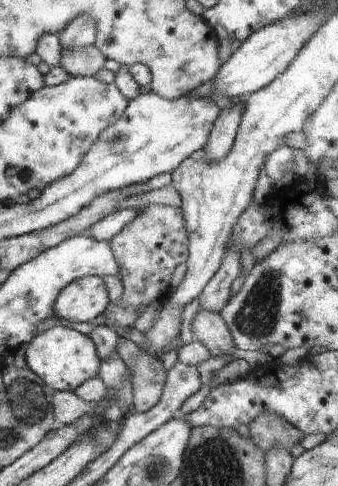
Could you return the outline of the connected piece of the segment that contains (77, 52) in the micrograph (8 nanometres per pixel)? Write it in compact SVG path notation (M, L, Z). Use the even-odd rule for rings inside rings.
M95 45L61 47L60 66L71 77L94 77L103 69L105 55Z

